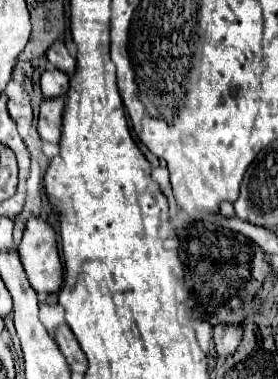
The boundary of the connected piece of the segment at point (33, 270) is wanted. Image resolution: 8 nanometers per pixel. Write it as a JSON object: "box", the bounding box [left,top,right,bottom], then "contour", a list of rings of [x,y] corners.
{"box":[17,219,63,293],"contour":[[[29,219],[17,247],[21,265],[35,293],[55,293],[63,283],[63,265],[55,231],[45,219]]]}

